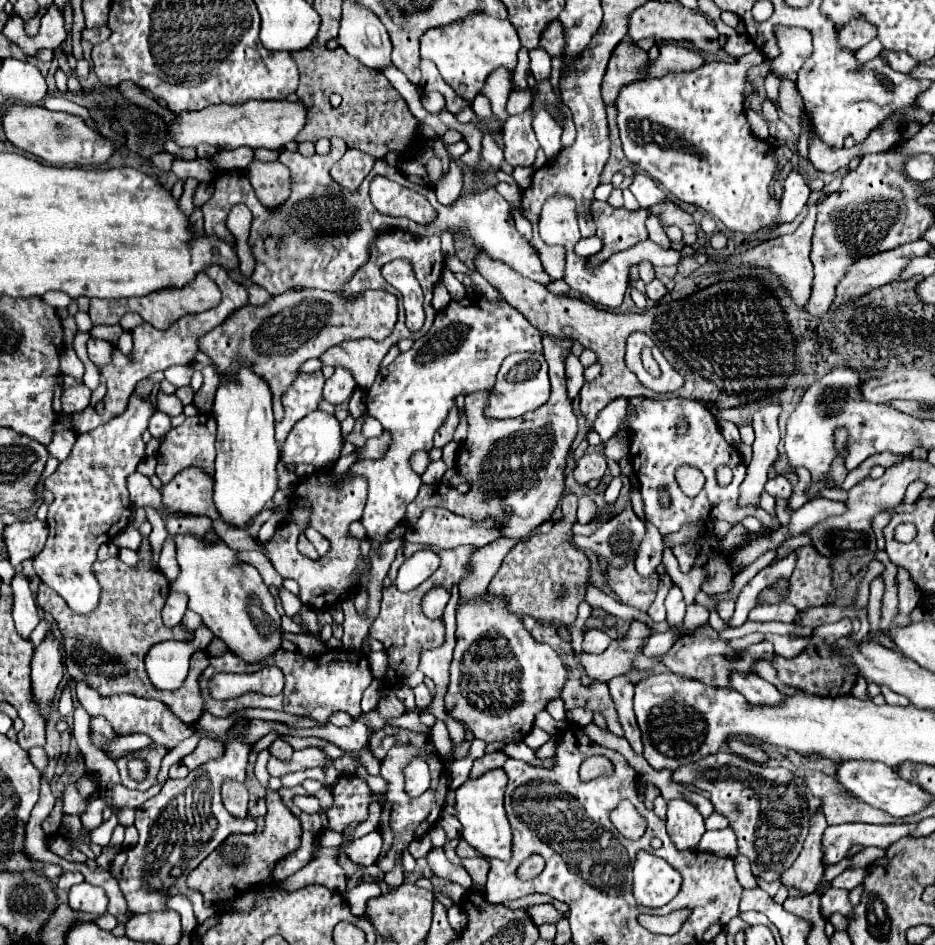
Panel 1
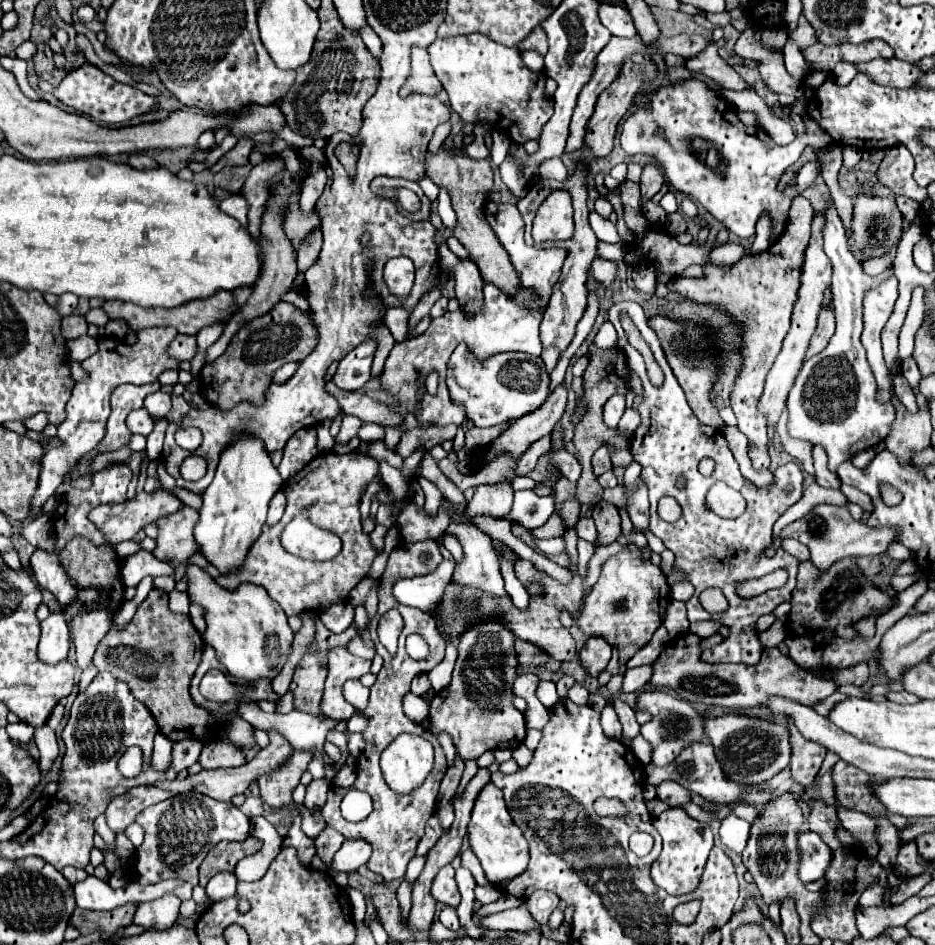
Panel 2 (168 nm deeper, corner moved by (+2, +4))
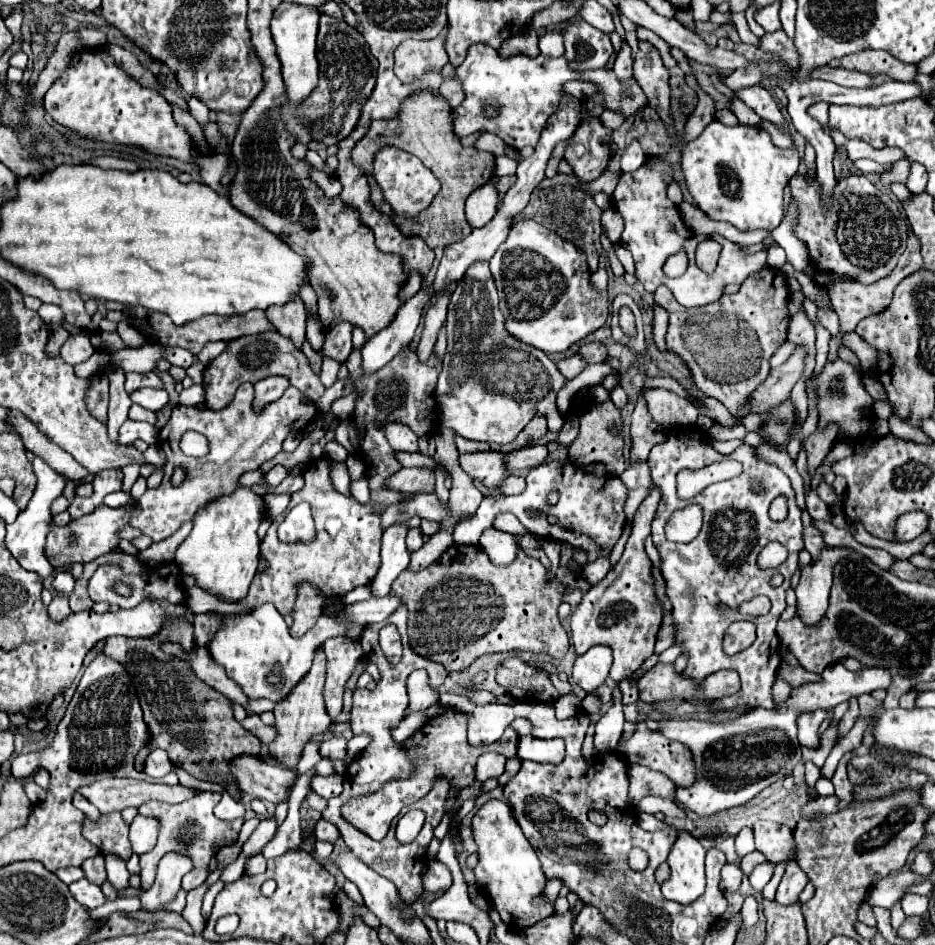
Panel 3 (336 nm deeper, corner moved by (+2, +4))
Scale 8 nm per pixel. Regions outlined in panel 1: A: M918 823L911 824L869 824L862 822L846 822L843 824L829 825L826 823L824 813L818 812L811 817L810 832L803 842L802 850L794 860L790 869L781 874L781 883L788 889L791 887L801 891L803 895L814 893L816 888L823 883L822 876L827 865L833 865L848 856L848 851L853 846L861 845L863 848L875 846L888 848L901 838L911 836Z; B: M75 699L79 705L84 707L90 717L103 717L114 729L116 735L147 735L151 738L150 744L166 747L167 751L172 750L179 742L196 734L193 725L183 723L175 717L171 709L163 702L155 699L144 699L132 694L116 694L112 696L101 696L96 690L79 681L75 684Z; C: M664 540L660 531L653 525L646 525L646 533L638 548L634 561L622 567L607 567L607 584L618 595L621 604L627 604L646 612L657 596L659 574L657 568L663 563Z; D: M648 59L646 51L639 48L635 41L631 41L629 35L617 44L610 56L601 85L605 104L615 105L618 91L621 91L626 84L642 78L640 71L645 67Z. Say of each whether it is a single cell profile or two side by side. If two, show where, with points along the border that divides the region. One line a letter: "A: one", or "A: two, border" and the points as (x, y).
A: two, border (828, 824), (821, 837), (823, 863), (825, 866)
B: one
C: two, border (633, 561), (634, 568), (642, 575), (646, 576), (654, 572), (656, 573)
D: one

